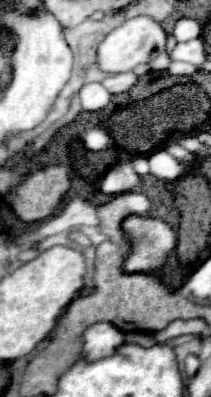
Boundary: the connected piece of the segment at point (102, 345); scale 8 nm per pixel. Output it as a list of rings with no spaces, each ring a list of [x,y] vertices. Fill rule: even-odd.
[[[110,322],[90,324],[82,332],[82,360],[94,362],[112,356],[124,344],[124,332]]]

